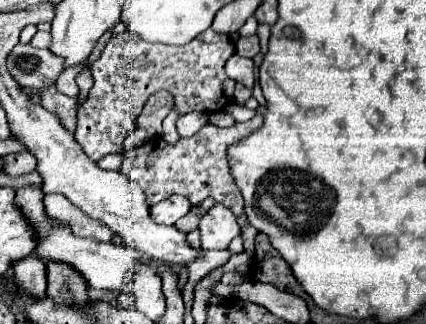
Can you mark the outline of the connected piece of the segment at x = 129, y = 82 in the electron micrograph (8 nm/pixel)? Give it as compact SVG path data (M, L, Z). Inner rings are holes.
M129 29L113 35L101 57L91 65L95 83L77 113L77 143L93 161L123 151L123 141L137 125L145 101L161 89L173 93L175 109L181 113L217 113L225 109L233 101L235 81L227 77L223 65L233 53L235 45L229 35L215 33L213 29L207 29L183 47L149 43L137 37L137 33L129 33Z

